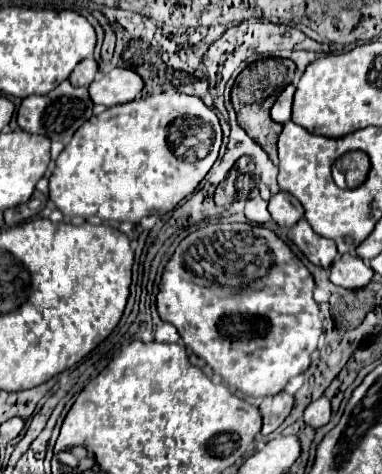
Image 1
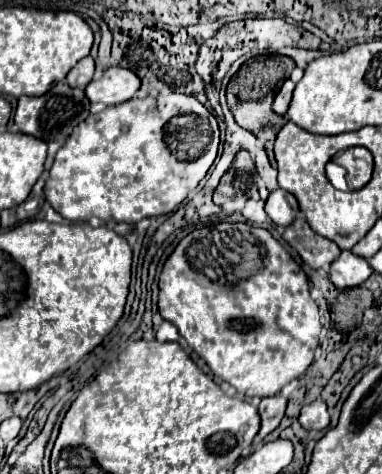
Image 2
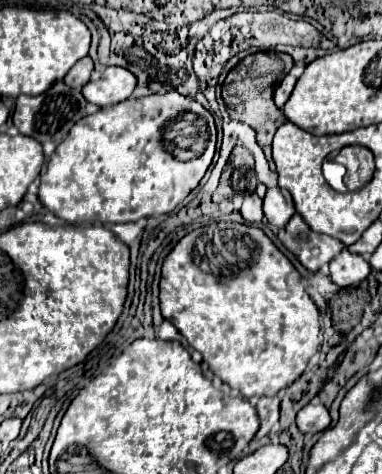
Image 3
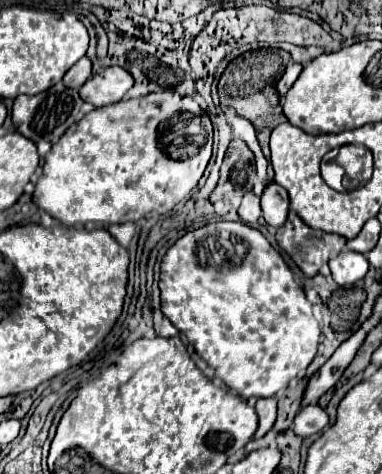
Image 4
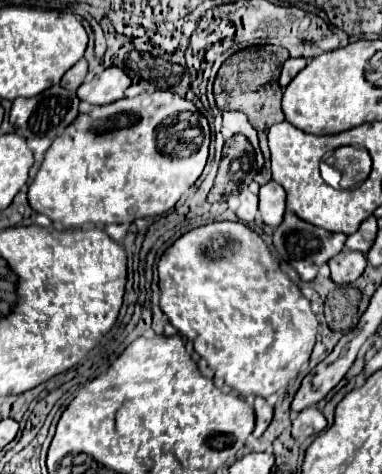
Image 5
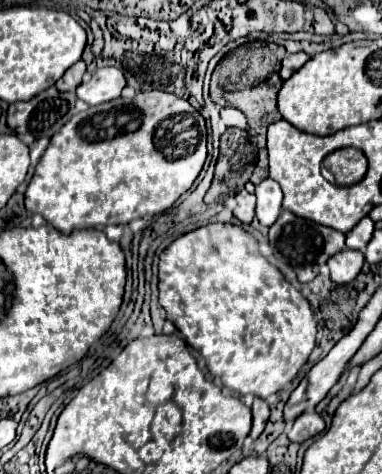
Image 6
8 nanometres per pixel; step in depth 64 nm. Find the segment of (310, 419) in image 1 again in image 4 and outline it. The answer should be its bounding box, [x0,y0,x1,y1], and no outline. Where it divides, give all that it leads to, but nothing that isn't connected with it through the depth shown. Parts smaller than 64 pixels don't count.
[294,404,328,438]

